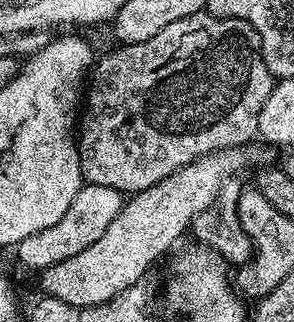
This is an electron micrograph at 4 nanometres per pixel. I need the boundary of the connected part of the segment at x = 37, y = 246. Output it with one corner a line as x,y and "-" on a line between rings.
92,183
80,187
77,197
73,197
73,205
65,209
65,217
61,217
57,225
49,225
49,229
41,229
41,233
33,233
33,237
25,237
25,241
18,243
20,261
27,267
42,269
81,253
81,249
89,249
89,245
93,245
93,241
97,241
97,237
109,229
109,224
113,217
117,217
124,202
124,196
117,189

